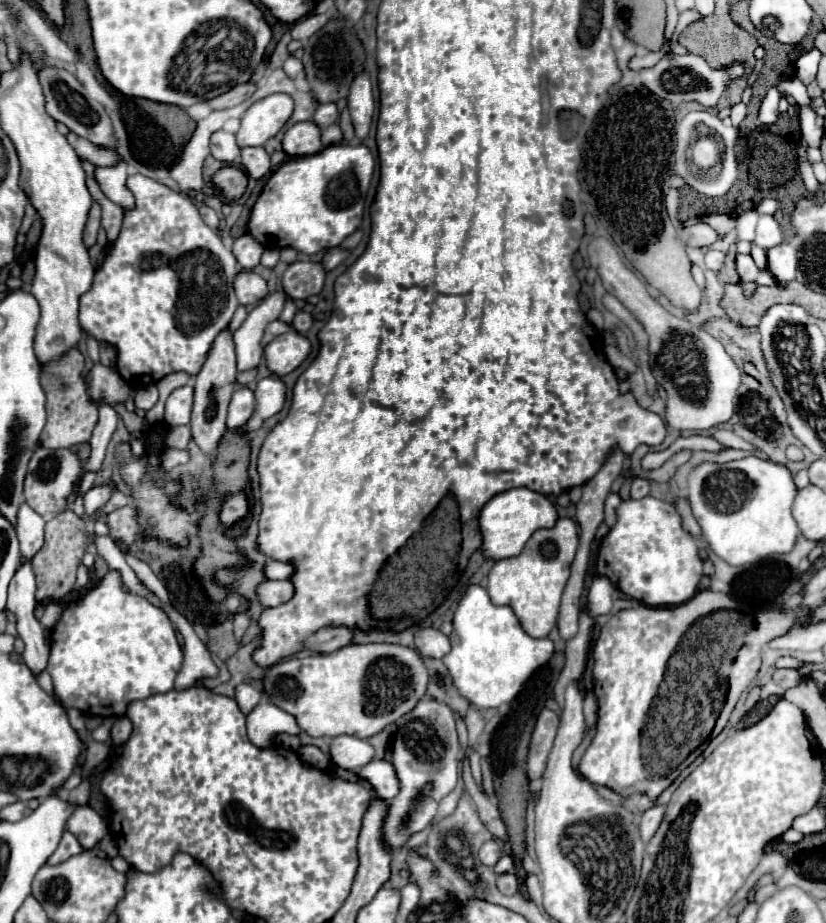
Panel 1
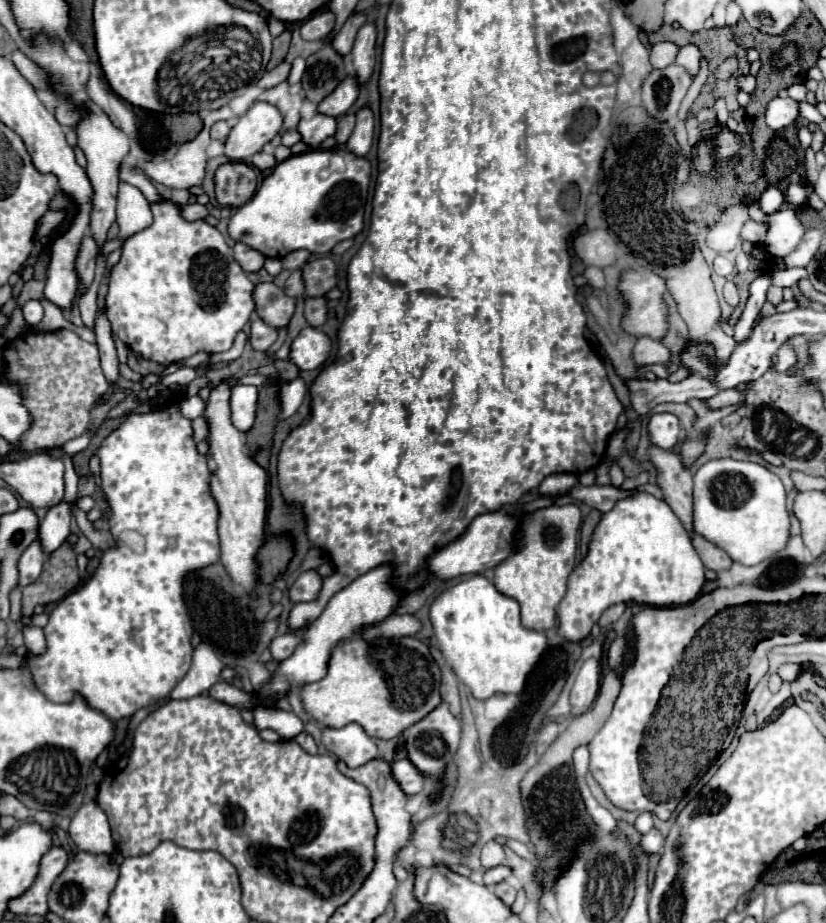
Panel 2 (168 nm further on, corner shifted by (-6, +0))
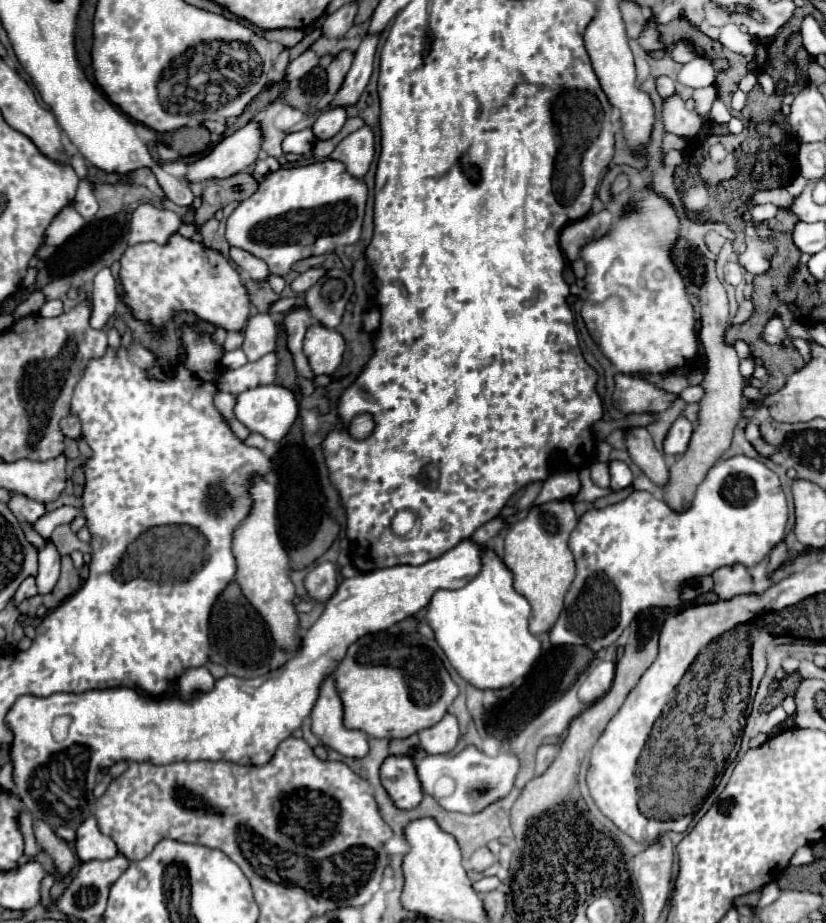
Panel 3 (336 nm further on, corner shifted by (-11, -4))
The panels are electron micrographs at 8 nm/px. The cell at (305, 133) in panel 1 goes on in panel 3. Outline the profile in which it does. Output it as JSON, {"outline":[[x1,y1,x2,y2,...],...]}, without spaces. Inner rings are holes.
{"outline":[[336,105,336,107,330,107,326,109,312,125,312,131,316,135,316,139,330,139,334,137,342,125,346,123,346,109]]}

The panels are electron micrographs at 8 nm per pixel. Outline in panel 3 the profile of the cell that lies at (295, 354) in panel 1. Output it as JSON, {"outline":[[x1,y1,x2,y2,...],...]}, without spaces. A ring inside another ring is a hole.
{"outline":[[314,323,306,331,303,352,316,375,332,375,342,363,344,349,344,337,334,329]]}

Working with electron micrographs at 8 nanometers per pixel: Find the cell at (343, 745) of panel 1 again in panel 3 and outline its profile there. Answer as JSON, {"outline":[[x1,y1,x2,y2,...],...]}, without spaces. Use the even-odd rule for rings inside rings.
{"outline":[[326,675,318,699,312,707,312,733,344,757,364,757,368,753,368,737,364,731,346,729,342,723,342,699,336,691,334,675]]}

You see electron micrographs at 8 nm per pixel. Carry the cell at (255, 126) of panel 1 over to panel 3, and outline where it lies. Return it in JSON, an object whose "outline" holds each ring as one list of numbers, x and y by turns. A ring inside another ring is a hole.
{"outline":[[250,121,246,127,224,137,204,157,188,163,184,181,204,183,208,179,232,177,250,167,258,159,260,145,262,145,262,129,258,121]]}

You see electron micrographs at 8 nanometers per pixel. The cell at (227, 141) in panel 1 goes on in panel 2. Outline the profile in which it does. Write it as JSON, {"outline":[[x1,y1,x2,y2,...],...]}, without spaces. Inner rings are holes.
{"outline":[[219,121,219,123,215,123,215,125,211,127,211,139,213,139,213,141,221,141,221,143,225,143,229,131,231,131,231,123,227,123,227,121]]}

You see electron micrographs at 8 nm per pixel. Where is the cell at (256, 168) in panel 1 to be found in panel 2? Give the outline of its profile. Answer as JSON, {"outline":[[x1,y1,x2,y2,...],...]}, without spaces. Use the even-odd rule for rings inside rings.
{"outline":[[259,151,259,153,255,153,255,155,253,155,253,165,255,165,257,169,261,169,261,171,267,171,267,169,275,167,275,165,277,165,277,161,275,161,275,157,273,157,271,153]]}

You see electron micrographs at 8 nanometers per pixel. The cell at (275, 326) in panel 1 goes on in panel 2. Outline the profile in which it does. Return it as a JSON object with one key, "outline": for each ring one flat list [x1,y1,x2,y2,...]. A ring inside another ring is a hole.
{"outline":[[257,319,257,321,251,325,251,345,253,345,253,349,257,349,257,351,267,351,267,349,275,343,277,333,279,333,279,331,277,331,275,327,271,327,271,325,263,323,261,319]]}

